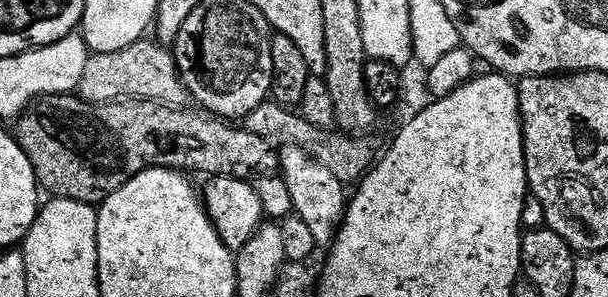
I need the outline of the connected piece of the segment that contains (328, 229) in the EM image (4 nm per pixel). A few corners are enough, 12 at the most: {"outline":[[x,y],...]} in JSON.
{"outline":[[295,144],[280,175],[294,212],[329,249],[346,217],[347,185]]}

